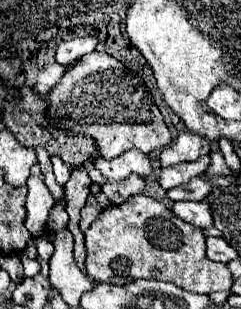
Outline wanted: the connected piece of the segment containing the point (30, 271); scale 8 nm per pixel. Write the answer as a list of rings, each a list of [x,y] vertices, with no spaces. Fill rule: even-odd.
[[[20,253],[22,265],[24,265],[24,277],[34,277],[40,273],[40,263],[38,259],[28,259],[24,253]]]

